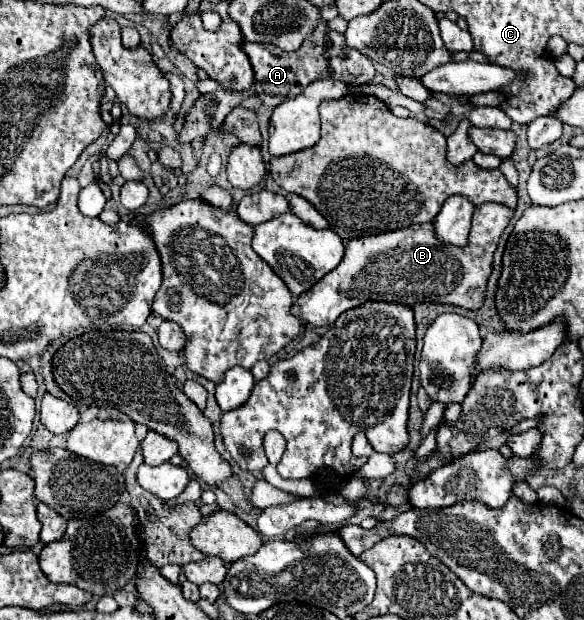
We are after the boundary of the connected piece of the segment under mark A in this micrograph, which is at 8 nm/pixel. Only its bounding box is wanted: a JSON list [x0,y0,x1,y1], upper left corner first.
[241,20,375,106]

